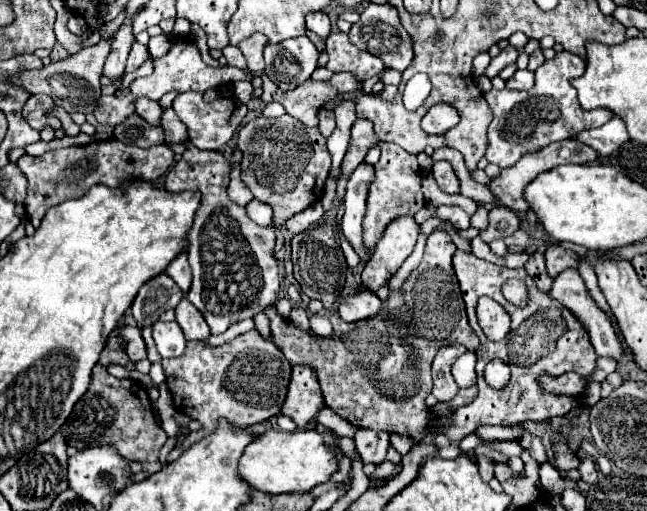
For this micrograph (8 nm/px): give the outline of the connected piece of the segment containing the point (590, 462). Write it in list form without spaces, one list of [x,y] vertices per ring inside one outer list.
[[[580,458],[580,466],[578,466],[578,470],[580,470],[584,482],[588,482],[588,484],[594,484],[594,482],[596,482],[598,466],[596,466],[594,458]]]

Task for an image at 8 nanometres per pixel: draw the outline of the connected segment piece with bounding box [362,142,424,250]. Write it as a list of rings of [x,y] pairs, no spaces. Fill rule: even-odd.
[[[380,144],[382,156],[374,164],[374,180],[368,190],[366,200],[366,216],[364,216],[364,244],[374,250],[374,244],[382,238],[384,228],[390,224],[390,220],[398,216],[414,216],[420,208],[424,208],[422,200],[422,178],[420,168],[414,154],[408,154],[404,148],[396,144]]]

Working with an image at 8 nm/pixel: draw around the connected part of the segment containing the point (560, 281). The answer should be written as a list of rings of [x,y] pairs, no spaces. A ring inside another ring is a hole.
[[[578,270],[560,272],[554,278],[550,296],[554,296],[560,304],[564,304],[568,310],[572,310],[574,316],[584,324],[598,356],[608,356],[616,362],[620,362],[624,358],[624,348],[612,328],[612,322],[596,306],[596,302],[588,296]]]

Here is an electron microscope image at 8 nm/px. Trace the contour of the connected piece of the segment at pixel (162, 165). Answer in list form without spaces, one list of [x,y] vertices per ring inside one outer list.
[[[112,138],[112,140],[104,140],[104,142],[90,142],[86,146],[72,146],[72,148],[68,148],[66,156],[64,156],[64,148],[50,150],[38,158],[24,154],[16,162],[20,172],[28,180],[28,196],[26,196],[24,206],[26,206],[26,216],[34,228],[40,226],[48,208],[52,208],[64,200],[72,200],[72,198],[86,194],[88,188],[94,184],[106,184],[110,188],[116,188],[120,182],[134,180],[134,178],[144,178],[148,182],[156,182],[172,166],[174,154],[166,144],[142,150],[136,146],[128,148],[128,146],[122,146],[116,142],[118,140]]]

